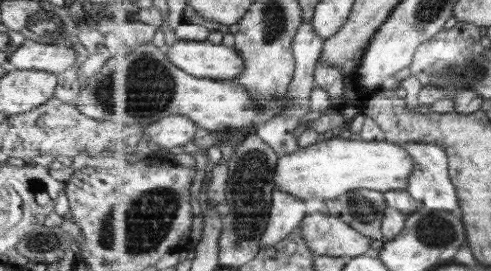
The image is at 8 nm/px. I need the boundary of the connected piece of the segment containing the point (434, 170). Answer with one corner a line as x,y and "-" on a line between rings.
410,142
405,144
405,149
417,159
417,170
411,177
408,192
418,202
418,207
427,207
428,209
451,209
459,215
465,213
459,197
459,189
451,177
451,155
445,147
437,143
419,143

